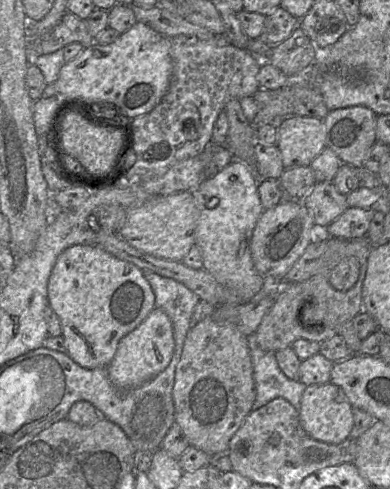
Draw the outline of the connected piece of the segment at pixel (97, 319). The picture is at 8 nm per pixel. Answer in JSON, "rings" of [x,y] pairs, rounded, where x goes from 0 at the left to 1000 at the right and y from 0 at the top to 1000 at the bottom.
{"rings":[[[187,501],[149,524],[123,571],[121,609],[123,624],[156,658],[169,722],[192,742],[221,755],[274,751],[308,695],[397,630],[397,605],[364,550],[249,501]]]}

